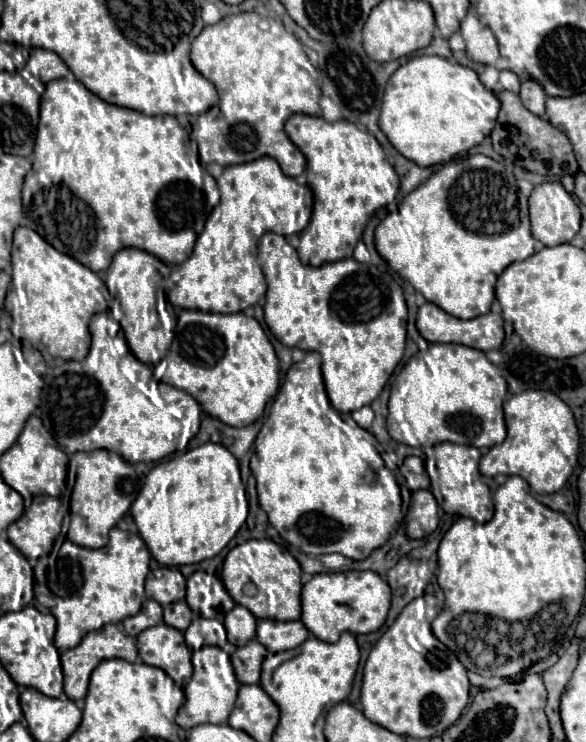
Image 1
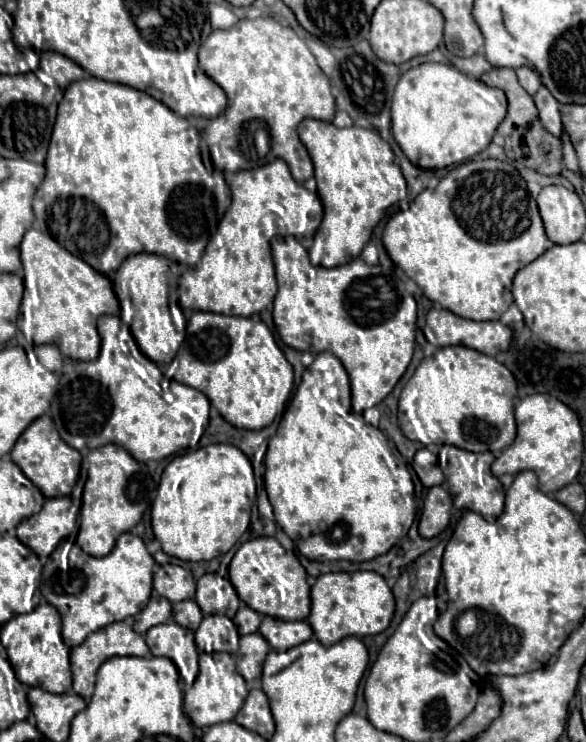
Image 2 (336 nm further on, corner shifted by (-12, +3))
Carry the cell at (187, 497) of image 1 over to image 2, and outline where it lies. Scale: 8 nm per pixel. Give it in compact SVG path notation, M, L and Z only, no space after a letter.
M212 443L194 453L174 457L162 473L156 499L152 503L152 529L162 551L182 561L210 561L228 553L250 525L250 509L256 501L256 483L248 457L234 445Z

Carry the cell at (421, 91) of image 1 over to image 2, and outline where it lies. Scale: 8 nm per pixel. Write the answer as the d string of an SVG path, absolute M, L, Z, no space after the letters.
M422 63L406 71L394 91L392 97L392 135L400 145L402 153L412 161L412 165L424 169L444 169L450 165L458 165L468 161L472 155L484 151L496 127L502 123L506 115L506 95L500 89L488 87L482 81L468 77L456 71L452 65L442 63Z

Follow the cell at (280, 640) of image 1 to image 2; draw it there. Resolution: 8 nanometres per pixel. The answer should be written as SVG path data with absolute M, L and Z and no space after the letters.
M264 617L260 635L270 643L274 651L284 651L312 639L312 627L308 625L308 621L282 621Z

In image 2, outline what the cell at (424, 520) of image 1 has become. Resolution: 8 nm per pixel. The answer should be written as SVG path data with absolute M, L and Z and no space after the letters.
M436 485L428 491L424 499L424 507L419 517L418 531L422 537L436 537L450 523L452 497L442 485Z

